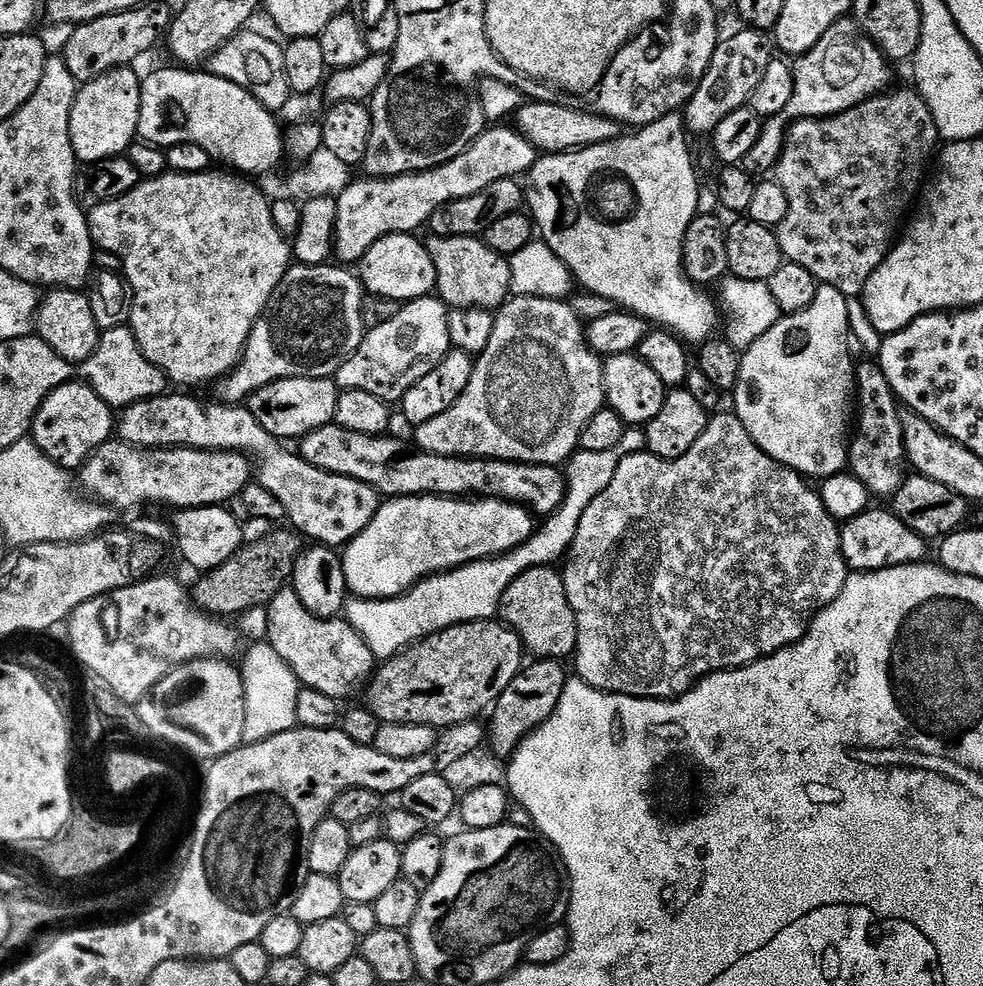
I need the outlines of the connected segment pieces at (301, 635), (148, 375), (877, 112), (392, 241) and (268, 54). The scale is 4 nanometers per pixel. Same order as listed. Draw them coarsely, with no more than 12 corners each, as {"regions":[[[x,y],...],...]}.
{"regions":[[[290,586],[267,605],[271,651],[337,702],[369,683],[370,646]],[[131,327],[101,333],[75,368],[48,364],[51,394],[79,376],[114,410],[157,399],[169,380]],[[885,90],[787,129],[791,263],[859,297],[938,133]],[[412,234],[383,236],[358,262],[365,293],[420,300],[434,262]],[[245,30],[207,61],[279,113],[290,99],[283,47]]]}

